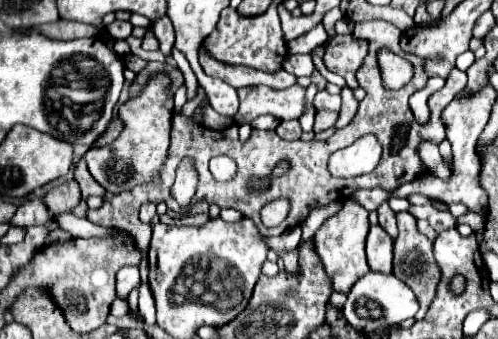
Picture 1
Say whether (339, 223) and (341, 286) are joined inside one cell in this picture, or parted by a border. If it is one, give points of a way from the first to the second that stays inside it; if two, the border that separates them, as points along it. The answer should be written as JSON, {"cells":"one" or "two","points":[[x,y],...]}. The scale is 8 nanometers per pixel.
{"cells":"one","points":[[347,252]]}

